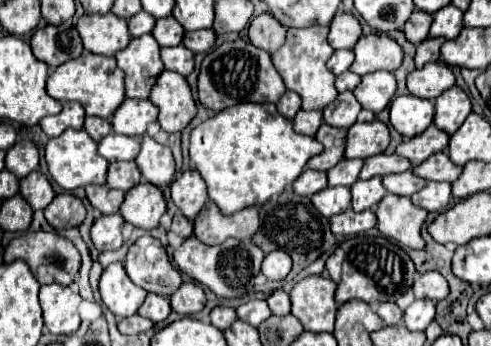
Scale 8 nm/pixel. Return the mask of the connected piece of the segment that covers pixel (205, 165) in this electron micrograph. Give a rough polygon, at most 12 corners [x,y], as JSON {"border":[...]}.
{"border":[[276,104],[196,126],[190,160],[222,214],[282,192],[322,148]]}

